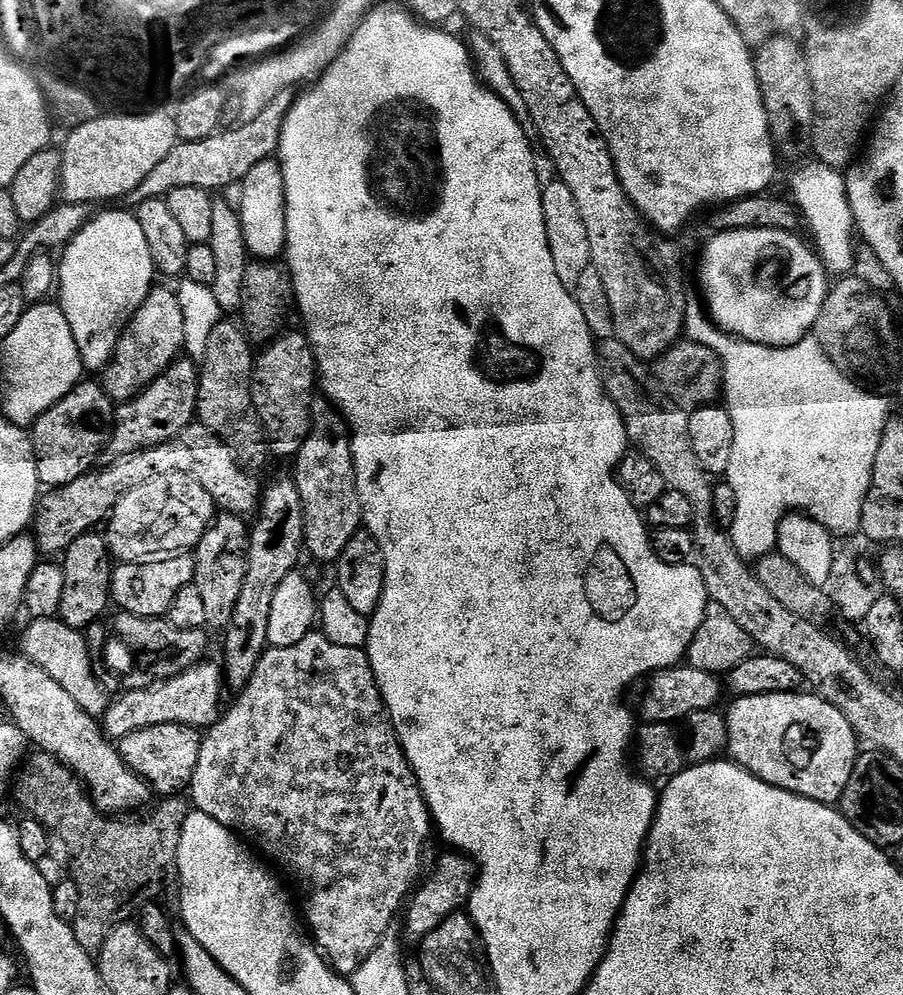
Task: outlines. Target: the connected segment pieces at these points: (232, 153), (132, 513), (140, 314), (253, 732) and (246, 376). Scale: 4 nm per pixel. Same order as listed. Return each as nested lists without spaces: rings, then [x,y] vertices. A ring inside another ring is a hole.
[[[287,88],[263,108],[258,118],[243,121],[235,128],[217,130],[204,140],[177,142],[170,154],[166,154],[166,158],[162,158],[162,162],[158,162],[158,166],[154,166],[154,170],[150,170],[150,174],[146,174],[146,178],[142,178],[139,186],[127,196],[127,203],[139,206],[147,200],[167,197],[170,190],[182,186],[194,186],[215,193],[216,188],[228,188],[231,184],[232,187],[239,185],[240,181],[246,178],[246,174],[250,174],[250,169],[258,166],[258,162],[271,160],[277,155],[282,126],[297,95],[296,88]]]
[[[166,474],[134,486],[130,494],[120,497],[112,508],[112,515],[106,521],[108,551],[122,564],[135,564],[149,558],[160,558],[165,554],[180,554],[195,549],[196,545],[213,525],[218,509],[213,496],[196,479],[188,474]]]
[[[153,287],[152,293],[138,306],[132,321],[124,328],[120,341],[112,355],[112,361],[104,367],[102,387],[104,393],[114,402],[133,400],[141,390],[150,386],[165,372],[175,360],[181,359],[185,351],[182,306],[179,305],[177,293],[171,288]]]
[[[313,630],[306,638],[302,638],[302,642],[294,642],[294,646],[269,647],[262,654],[250,682],[237,696],[240,697],[237,698],[236,705],[229,712],[227,709],[207,729],[205,736],[208,737],[201,742],[200,753],[197,756],[195,753],[190,777],[190,793],[192,792],[192,800],[196,803],[193,804],[195,811],[214,818],[214,822],[239,833],[249,845],[257,844],[266,855],[276,859],[277,866],[296,883],[296,888],[300,891],[304,916],[312,927],[310,936],[316,947],[327,957],[334,971],[345,978],[351,977],[360,968],[360,963],[380,945],[380,941],[391,929],[388,927],[391,926],[396,911],[398,916],[402,905],[409,899],[417,883],[416,875],[420,872],[420,855],[423,854],[424,843],[428,840],[428,828],[430,832],[428,804],[424,801],[412,767],[408,765],[408,759],[400,745],[400,737],[396,735],[392,721],[384,711],[384,700],[376,685],[367,651],[364,648],[335,645],[319,631]]]
[[[221,322],[214,326],[210,333],[209,342],[206,343],[206,352],[202,361],[202,366],[208,369],[208,372],[199,369],[200,374],[200,399],[198,401],[198,416],[201,421],[207,423],[213,430],[220,430],[220,427],[227,422],[231,416],[240,416],[244,411],[251,409],[252,405],[252,371],[254,369],[254,348],[248,337],[245,335],[245,329],[232,324]]]

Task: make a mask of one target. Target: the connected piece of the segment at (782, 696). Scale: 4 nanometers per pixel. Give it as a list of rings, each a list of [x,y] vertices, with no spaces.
[[[808,690],[737,696],[731,702],[733,704],[726,711],[726,752],[735,763],[770,786],[793,792],[795,796],[819,804],[839,805],[858,755],[858,737],[842,710],[838,710],[823,696]]]

